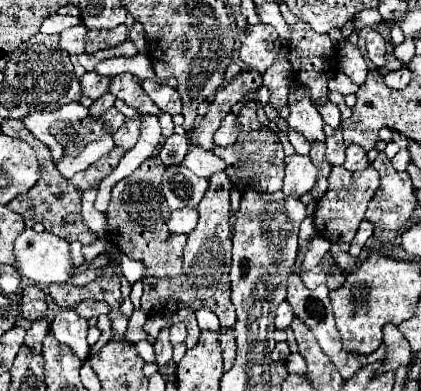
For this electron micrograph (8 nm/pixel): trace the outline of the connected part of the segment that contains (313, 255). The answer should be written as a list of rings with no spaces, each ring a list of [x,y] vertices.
[[[315,236],[307,253],[303,258],[301,268],[304,270],[309,270],[318,265],[325,253],[327,253],[329,250],[330,241],[327,241],[327,239],[323,239],[323,237],[321,236]]]

